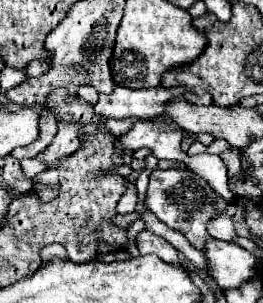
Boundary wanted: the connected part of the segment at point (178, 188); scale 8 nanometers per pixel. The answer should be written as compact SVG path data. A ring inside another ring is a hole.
M179 168L153 170L149 176L149 190L147 190L147 198L145 198L147 208L163 224L181 232L191 242L191 246L195 246L201 252L207 250L205 244L211 240L211 236L207 232L207 222L217 216L215 200L217 200L217 192L213 190L213 186L189 168L185 168L185 170L179 170Z

